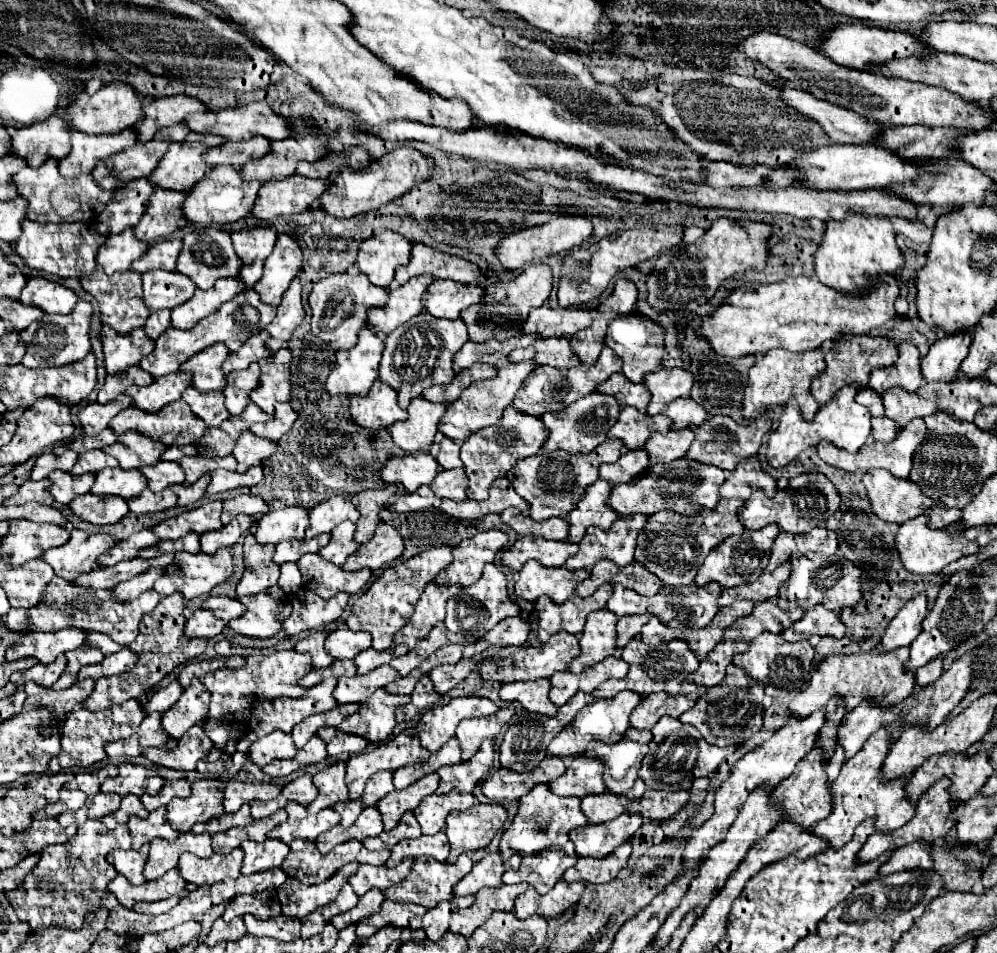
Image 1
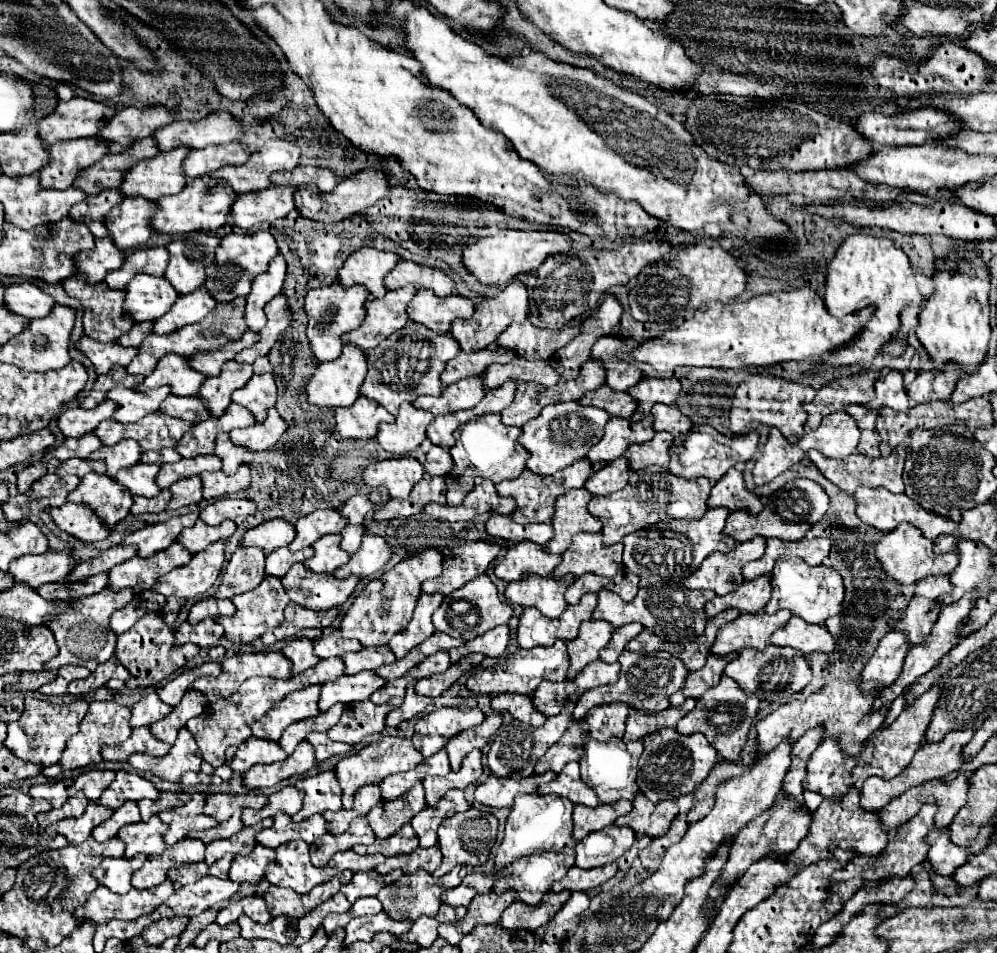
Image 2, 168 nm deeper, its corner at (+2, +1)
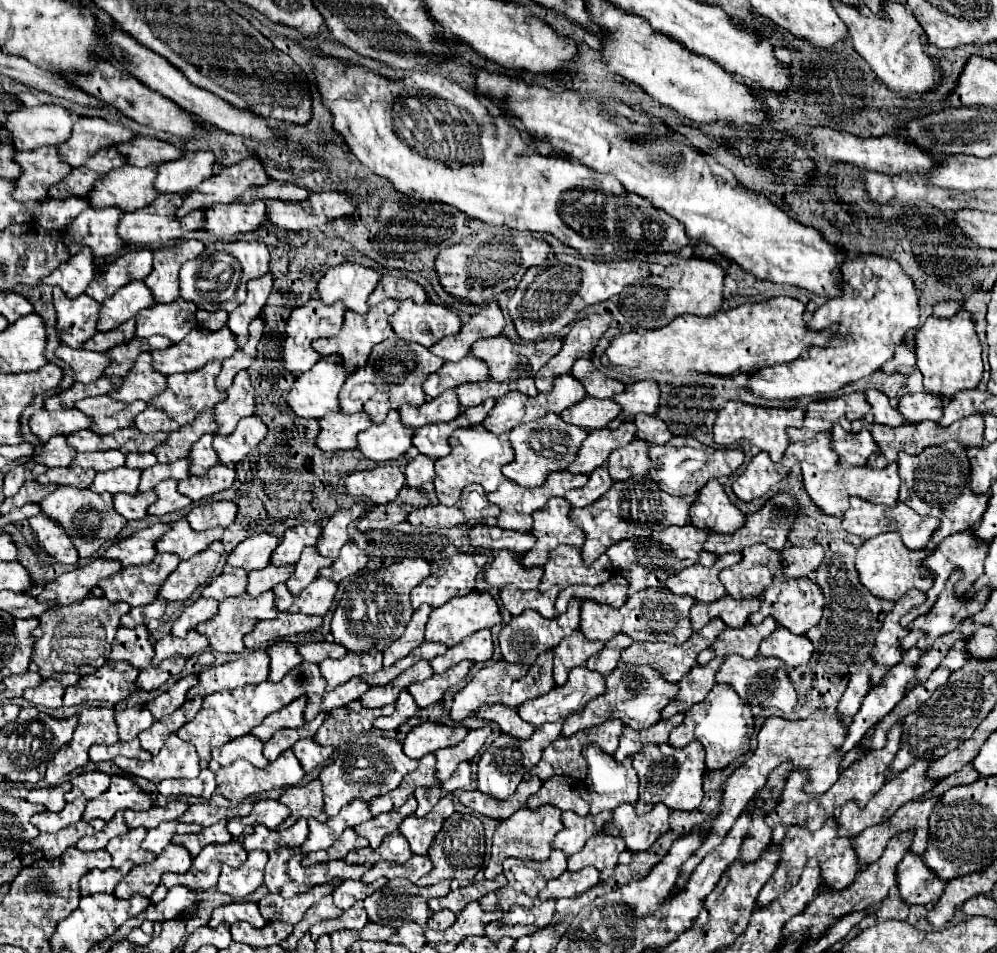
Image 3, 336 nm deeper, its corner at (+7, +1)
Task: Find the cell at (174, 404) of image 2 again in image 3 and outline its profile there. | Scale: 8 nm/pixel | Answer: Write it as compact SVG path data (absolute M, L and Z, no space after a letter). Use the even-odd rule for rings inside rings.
M147 406L139 416L137 416L137 424L135 424L141 432L149 434L149 432L173 432L173 430L179 430L181 426L171 420L163 410L155 408L155 406Z

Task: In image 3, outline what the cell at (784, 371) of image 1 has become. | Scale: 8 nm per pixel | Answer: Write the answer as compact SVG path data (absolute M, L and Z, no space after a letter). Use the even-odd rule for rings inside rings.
M731 400L725 404L723 410L719 410L719 416L713 424L713 440L719 446L735 444L735 440L749 440L751 446L757 446L759 450L765 450L773 456L773 462L779 462L789 446L787 428L795 426L801 428L803 424L803 408L763 408L763 406L751 406L747 402Z

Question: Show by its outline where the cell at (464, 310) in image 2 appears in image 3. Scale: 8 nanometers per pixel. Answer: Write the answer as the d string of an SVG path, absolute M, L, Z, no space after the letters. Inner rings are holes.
M403 300L389 322L401 340L413 340L427 348L443 336L461 330L461 318L449 306L433 302L417 304L413 300Z

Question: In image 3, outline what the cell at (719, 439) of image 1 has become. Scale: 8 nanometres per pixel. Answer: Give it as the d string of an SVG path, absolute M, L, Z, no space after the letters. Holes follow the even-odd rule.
M675 436L665 446L651 446L649 456L653 460L649 476L655 482L659 482L661 490L665 490L673 496L685 496L685 494L699 492L711 478L721 478L725 474L733 474L745 460L745 452L741 448L735 448L735 450L705 448L691 436Z

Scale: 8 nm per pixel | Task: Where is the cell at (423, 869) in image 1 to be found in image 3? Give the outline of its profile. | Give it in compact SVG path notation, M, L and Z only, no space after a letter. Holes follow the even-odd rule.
M395 878L395 880L389 880L381 890L377 890L369 898L365 898L365 910L367 910L371 922L377 922L377 924L395 922L395 928L399 928L405 922L427 922L431 916L431 910L427 906L429 898L431 896L427 896L427 900L425 900L425 890L415 886L407 878Z

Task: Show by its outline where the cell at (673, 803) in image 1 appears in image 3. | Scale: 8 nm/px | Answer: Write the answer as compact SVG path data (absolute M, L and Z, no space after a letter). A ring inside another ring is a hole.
M657 802L651 812L637 816L635 806L623 804L617 810L617 818L613 812L613 820L607 824L613 830L607 830L609 834L619 834L625 838L627 848L633 852L647 850L651 844L669 830L669 808L663 802Z

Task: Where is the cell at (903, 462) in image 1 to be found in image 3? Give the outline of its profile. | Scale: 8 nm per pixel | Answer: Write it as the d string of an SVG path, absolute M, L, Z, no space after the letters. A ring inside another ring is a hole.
M803 462L801 470L803 470L803 484L805 484L807 494L825 514L841 516L847 510L847 500L851 496L859 496L869 502L887 504L887 506L897 504L897 492L899 492L899 484L901 484L899 474L897 474L897 462L891 462L889 466L885 466L881 470L865 464L861 468L841 468L839 466L837 470L829 470L829 472L821 472L813 464Z

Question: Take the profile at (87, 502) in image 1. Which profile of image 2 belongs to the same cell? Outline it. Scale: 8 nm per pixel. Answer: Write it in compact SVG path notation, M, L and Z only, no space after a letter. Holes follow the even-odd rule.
M64 504L58 508L50 508L50 516L54 524L64 530L66 534L74 536L82 544L92 544L98 540L108 538L110 530L104 528L98 518L88 510L86 506L76 506L76 504Z

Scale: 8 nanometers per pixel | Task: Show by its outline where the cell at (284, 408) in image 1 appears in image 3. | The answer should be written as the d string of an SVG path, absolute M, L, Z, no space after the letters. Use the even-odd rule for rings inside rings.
M253 414L249 418L243 418L233 434L229 436L215 434L213 448L217 450L221 464L237 464L239 460L243 460L243 456L247 456L259 446L259 442L267 436L267 432L269 428L261 420L261 416Z

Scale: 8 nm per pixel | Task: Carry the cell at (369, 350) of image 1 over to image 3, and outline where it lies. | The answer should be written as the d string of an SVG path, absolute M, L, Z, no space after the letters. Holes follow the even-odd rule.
M329 354L321 358L311 370L299 374L293 388L287 394L287 404L301 418L323 418L329 410L339 410L339 390L347 378L347 370L341 354Z

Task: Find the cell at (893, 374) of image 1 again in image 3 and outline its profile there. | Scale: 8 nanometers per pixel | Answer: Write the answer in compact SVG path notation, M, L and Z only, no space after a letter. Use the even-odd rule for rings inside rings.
M867 390L867 400L871 404L871 414L873 414L873 420L879 422L879 424L887 424L887 426L901 426L905 420L903 416L899 414L899 410L895 406L891 406L889 398L881 392L881 390Z

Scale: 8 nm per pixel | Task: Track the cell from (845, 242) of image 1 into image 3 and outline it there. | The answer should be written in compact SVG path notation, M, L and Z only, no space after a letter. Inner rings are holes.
M859 254L847 260L841 266L841 296L829 298L815 310L809 328L825 330L831 324L839 324L839 336L833 336L829 346L819 352L805 352L789 364L757 370L747 388L769 400L831 396L841 386L879 370L893 356L895 346L905 340L907 332L919 326L919 296L913 280L897 260L887 256Z

